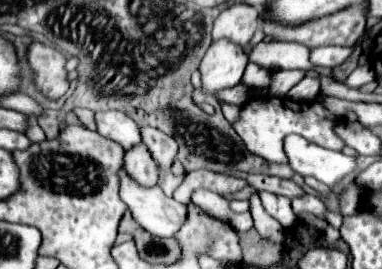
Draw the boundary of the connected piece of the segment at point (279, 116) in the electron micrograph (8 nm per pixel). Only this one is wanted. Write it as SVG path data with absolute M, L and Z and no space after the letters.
M262 96L262 98L250 98L248 102L242 104L238 120L234 122L234 130L238 132L238 136L244 140L246 148L252 154L256 154L268 162L282 164L282 162L288 162L286 154L284 154L284 136L288 136L288 134L300 134L308 142L314 142L322 148L342 150L344 142L340 138L336 138L336 132L334 132L336 122L338 122L338 118L318 102L292 102L286 98Z

